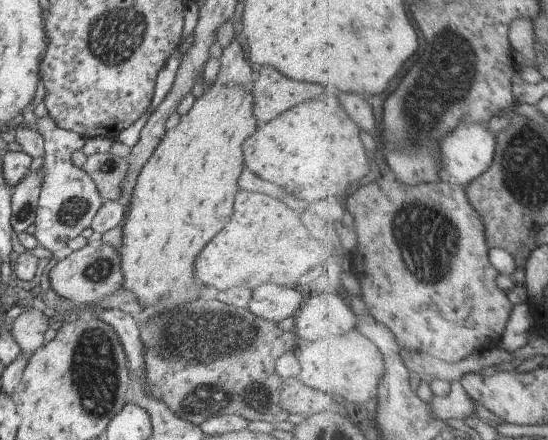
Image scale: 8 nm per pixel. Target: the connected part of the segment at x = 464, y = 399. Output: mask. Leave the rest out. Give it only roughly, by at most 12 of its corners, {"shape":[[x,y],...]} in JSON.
{"shape":[[460,379],[448,397],[426,404],[444,422],[474,416],[476,406]]}

